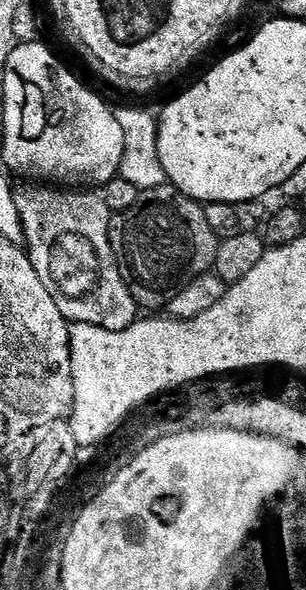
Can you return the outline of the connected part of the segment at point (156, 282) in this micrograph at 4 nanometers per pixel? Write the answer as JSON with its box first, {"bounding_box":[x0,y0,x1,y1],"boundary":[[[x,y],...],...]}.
{"bounding_box":[110,184,221,309],"boundary":[[[171,184],[141,192],[130,210],[117,212],[110,222],[120,273],[137,305],[167,309],[168,303],[190,282],[213,271],[221,239],[206,222],[204,205],[191,200]]]}

